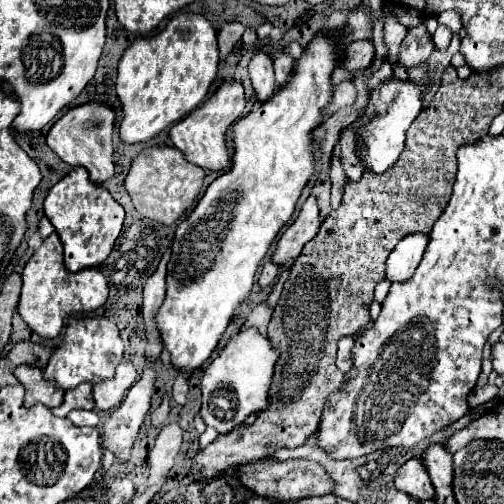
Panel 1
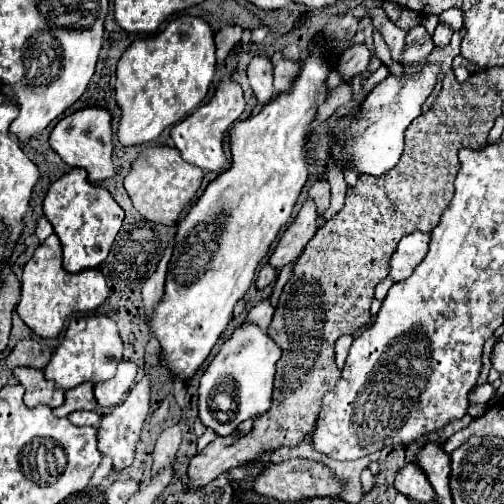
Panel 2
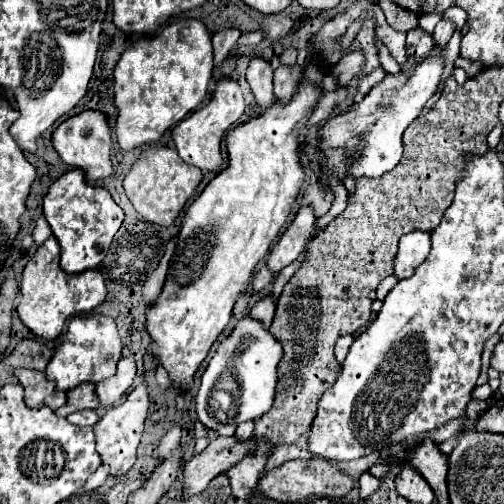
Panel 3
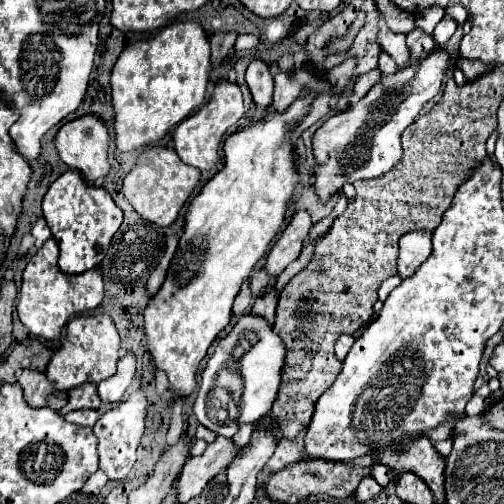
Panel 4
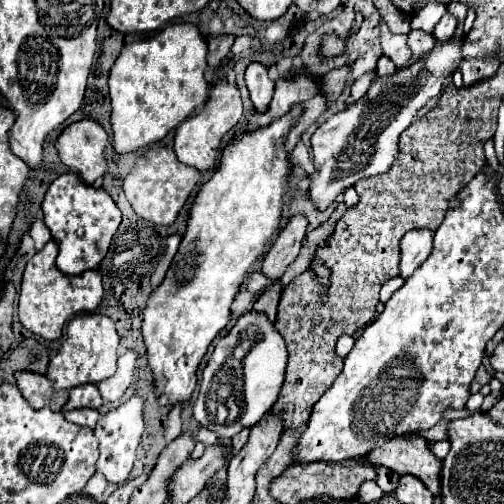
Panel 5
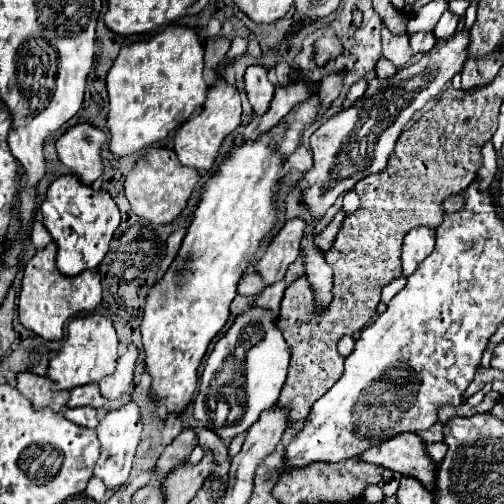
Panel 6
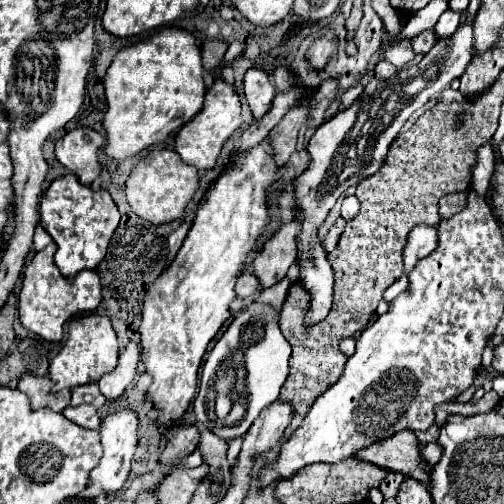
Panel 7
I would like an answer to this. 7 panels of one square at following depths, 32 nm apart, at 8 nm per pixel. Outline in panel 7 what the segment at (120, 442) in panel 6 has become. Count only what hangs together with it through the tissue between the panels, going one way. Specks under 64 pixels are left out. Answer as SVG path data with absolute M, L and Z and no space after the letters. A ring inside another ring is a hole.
M126 408L126 410L120 410L116 414L104 418L102 426L100 426L100 438L102 438L104 454L100 458L100 464L92 470L90 482L100 484L102 494L108 496L112 492L118 492L124 486L124 482L128 480L130 462L132 462L132 456L134 456L134 450L138 444L138 418L136 418L136 414Z

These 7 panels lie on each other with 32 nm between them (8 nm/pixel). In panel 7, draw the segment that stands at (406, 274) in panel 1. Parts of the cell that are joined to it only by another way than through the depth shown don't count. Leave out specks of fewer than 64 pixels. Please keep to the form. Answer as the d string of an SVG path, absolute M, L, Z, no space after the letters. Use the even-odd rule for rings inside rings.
M416 226L412 228L410 236L408 236L408 244L404 250L404 268L406 272L410 272L414 268L414 264L424 258L430 256L438 246L438 230L434 226Z

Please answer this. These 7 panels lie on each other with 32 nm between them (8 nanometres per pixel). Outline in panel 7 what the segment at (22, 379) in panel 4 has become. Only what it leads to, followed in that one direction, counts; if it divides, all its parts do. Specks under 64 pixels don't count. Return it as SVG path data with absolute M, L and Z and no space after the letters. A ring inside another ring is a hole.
M22 376L18 390L24 392L30 398L30 408L46 408L50 394L52 394L52 380L50 378L40 378L40 376Z

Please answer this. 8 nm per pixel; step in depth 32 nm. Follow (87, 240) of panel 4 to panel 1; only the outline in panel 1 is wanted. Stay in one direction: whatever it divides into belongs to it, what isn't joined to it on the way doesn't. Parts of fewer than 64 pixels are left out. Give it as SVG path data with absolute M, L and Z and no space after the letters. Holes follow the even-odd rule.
M74 168L50 188L44 200L44 212L62 240L64 266L70 272L100 266L112 252L124 222L124 208L110 196L106 188L90 182L86 168Z

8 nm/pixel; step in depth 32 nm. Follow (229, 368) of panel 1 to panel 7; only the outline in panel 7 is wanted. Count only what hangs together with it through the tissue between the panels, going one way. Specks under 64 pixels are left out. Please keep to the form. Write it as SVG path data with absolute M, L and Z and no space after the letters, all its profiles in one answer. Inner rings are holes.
M250 304L248 308L244 308L240 314L234 316L234 320L230 322L228 330L220 336L220 340L214 344L212 352L208 354L206 362L204 362L204 370L202 370L202 382L200 382L200 392L194 400L194 414L196 420L208 428L210 432L214 432L218 438L222 440L232 440L236 436L244 436L248 432L248 428L252 426L252 422L258 418L258 414L272 404L274 400L278 400L280 396L280 388L288 376L288 358L290 358L290 344L288 340L282 336L280 332L280 314L278 310L274 310L268 304ZM236 362L242 364L242 368L246 370L246 412L242 416L242 420L238 424L232 426L216 426L214 424L214 394L212 394L212 386L216 384L218 378L224 376L224 372L228 368L232 368Z

